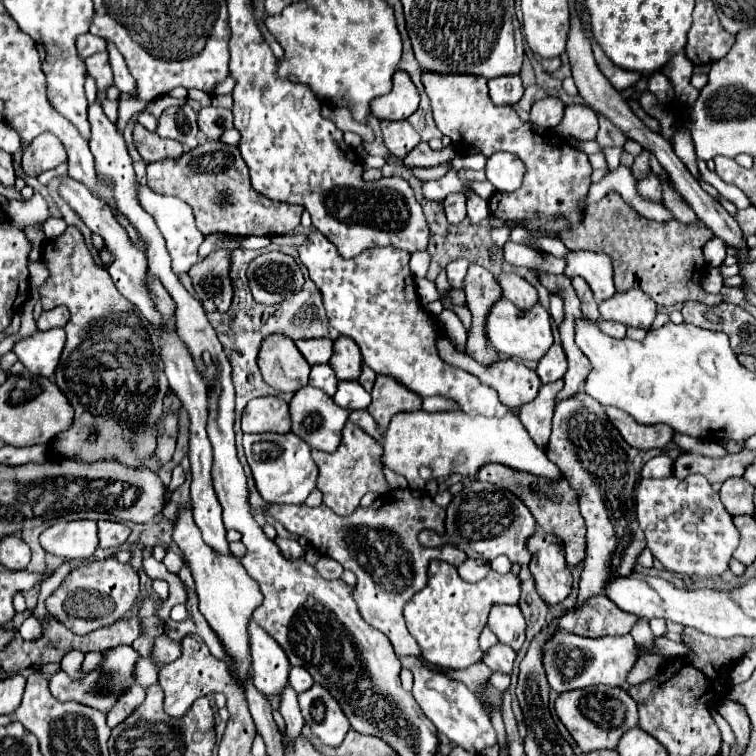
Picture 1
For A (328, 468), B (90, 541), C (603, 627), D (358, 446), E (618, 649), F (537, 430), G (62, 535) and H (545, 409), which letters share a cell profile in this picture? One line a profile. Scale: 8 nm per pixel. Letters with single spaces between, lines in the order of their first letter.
A D
B G
C
E
F H

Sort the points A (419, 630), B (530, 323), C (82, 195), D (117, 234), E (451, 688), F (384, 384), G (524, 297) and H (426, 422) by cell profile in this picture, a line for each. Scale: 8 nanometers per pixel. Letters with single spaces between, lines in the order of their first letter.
A
B
C D
E
F
G
H

